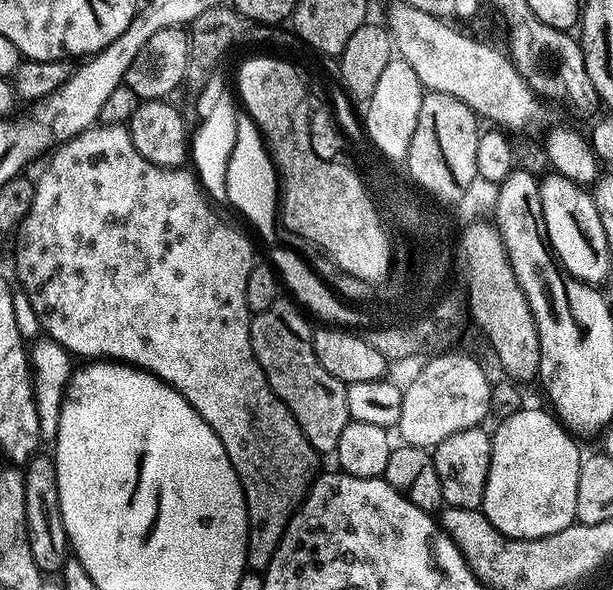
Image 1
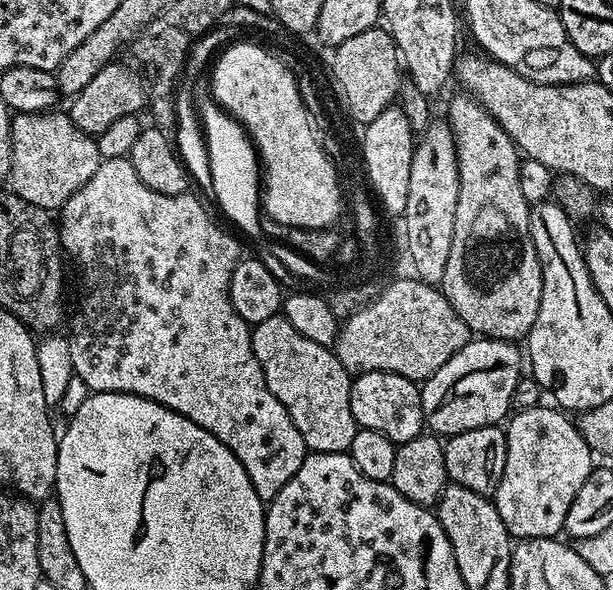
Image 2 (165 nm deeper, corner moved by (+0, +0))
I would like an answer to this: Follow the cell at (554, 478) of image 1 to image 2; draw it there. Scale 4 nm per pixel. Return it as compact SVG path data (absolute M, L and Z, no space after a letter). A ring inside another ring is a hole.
M537 406L517 411L516 417L513 415L506 424L506 466L502 470L502 482L498 482L496 487L494 503L509 536L520 540L537 540L543 536L555 537L564 527L570 502L574 502L574 494L582 490L582 482L586 482L594 467L593 450L586 442L586 438L582 438L579 427L573 421L571 424L567 420L569 417L559 407L544 407Z

